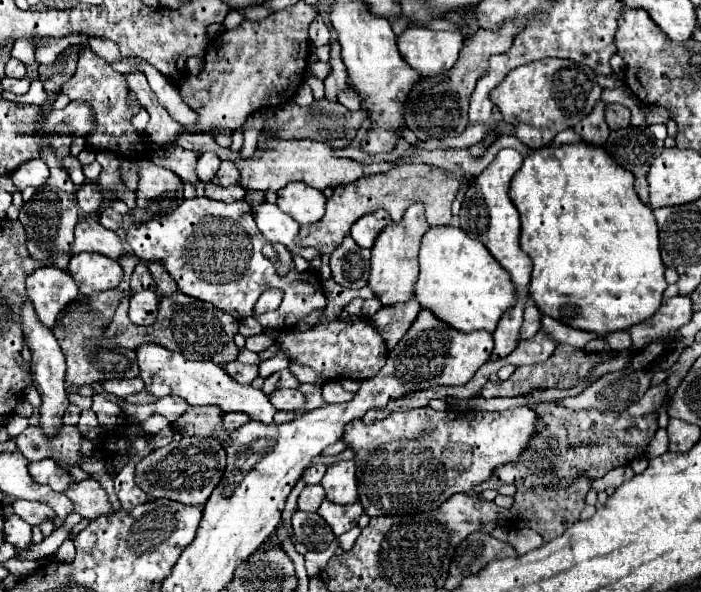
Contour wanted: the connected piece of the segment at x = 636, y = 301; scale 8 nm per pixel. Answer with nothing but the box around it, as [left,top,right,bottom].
[510,142,668,334]

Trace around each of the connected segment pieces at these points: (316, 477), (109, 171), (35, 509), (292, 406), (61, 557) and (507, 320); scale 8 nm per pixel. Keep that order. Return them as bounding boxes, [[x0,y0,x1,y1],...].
[[302,462,326,484],[96,152,136,210],[14,500,54,526],[268,388,304,410],[52,540,75,562],[490,298,524,362]]

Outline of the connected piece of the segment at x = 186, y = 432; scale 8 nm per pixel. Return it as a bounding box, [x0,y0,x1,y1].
[172,406,228,440]

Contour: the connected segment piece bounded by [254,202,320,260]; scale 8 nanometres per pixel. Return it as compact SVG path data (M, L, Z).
M262 202L260 206L254 208L254 218L256 218L258 230L264 234L264 238L268 242L280 242L292 254L300 254L306 260L312 260L320 254L316 248L300 248L300 246L294 244L294 238L296 238L300 224L292 216L282 212L276 204Z

